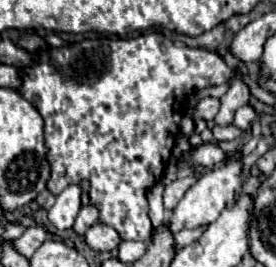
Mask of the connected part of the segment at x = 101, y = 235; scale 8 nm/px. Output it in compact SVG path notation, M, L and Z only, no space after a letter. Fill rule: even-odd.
M95 223L93 227L89 227L83 237L93 251L113 251L121 243L117 231L113 227L105 227L103 223Z

